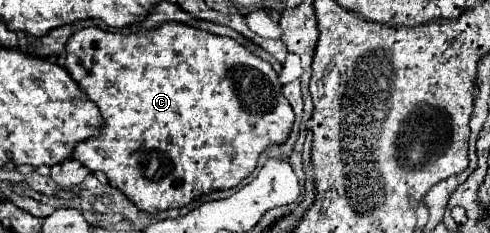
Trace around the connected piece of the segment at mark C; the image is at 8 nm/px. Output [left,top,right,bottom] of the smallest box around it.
[65,21,295,213]

